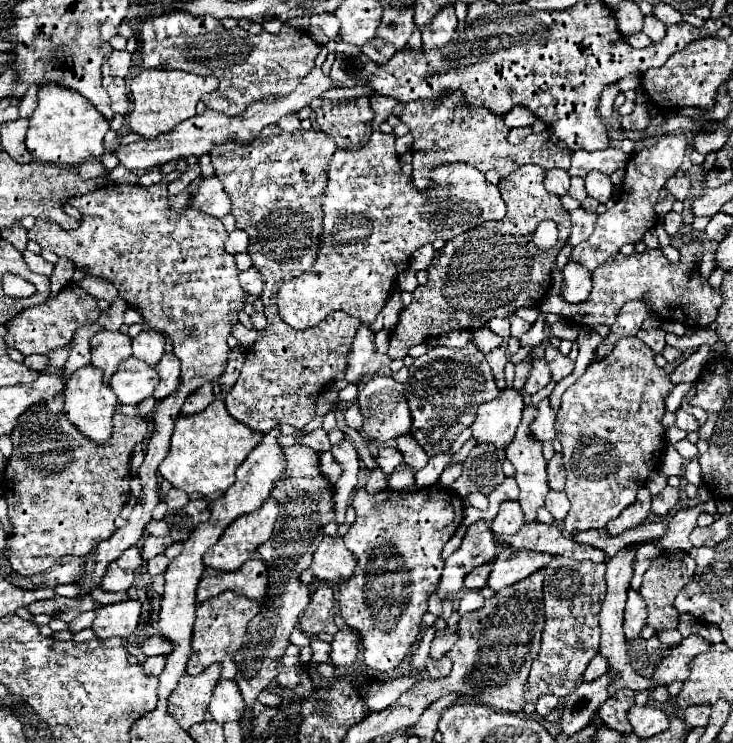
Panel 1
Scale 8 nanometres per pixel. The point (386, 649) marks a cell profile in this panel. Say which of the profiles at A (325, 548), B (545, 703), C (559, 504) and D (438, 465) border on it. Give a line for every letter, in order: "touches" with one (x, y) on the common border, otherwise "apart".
A: touches (356, 560)
B: apart
C: apart
D: touches (427, 487)

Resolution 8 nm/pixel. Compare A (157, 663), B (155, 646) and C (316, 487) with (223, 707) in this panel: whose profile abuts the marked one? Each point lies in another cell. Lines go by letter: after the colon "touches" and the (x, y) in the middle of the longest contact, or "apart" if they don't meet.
A: apart
B: apart
C: touches (241, 693)

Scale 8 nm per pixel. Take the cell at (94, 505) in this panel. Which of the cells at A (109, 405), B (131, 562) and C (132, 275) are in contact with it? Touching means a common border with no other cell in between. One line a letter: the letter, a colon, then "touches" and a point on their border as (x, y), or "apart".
A: touches (80, 429)
B: apart
C: touches (104, 540)

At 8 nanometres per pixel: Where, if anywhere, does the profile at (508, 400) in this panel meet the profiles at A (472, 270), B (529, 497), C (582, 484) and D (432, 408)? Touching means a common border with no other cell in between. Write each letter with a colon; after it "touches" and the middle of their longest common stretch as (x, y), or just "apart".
A: apart
B: touches (516, 428)
C: apart
D: touches (484, 403)

